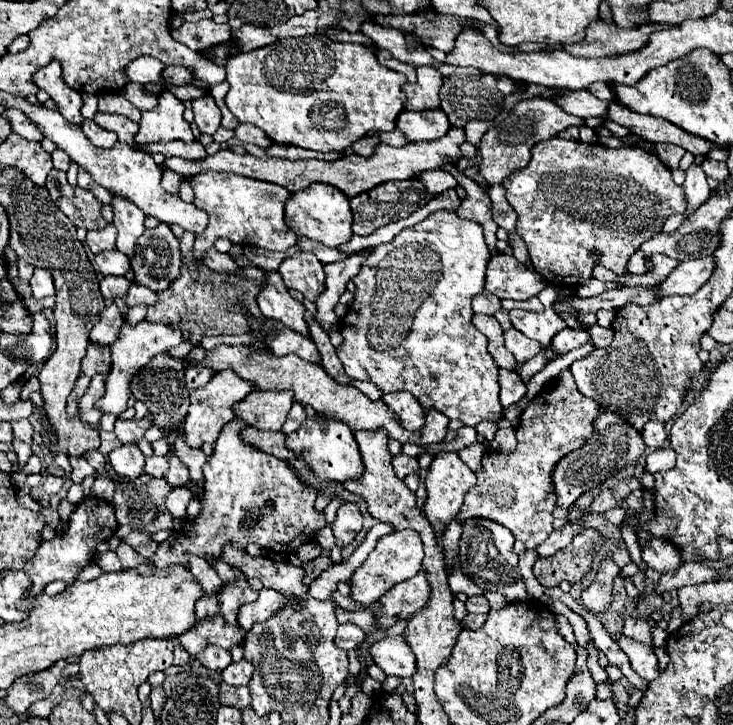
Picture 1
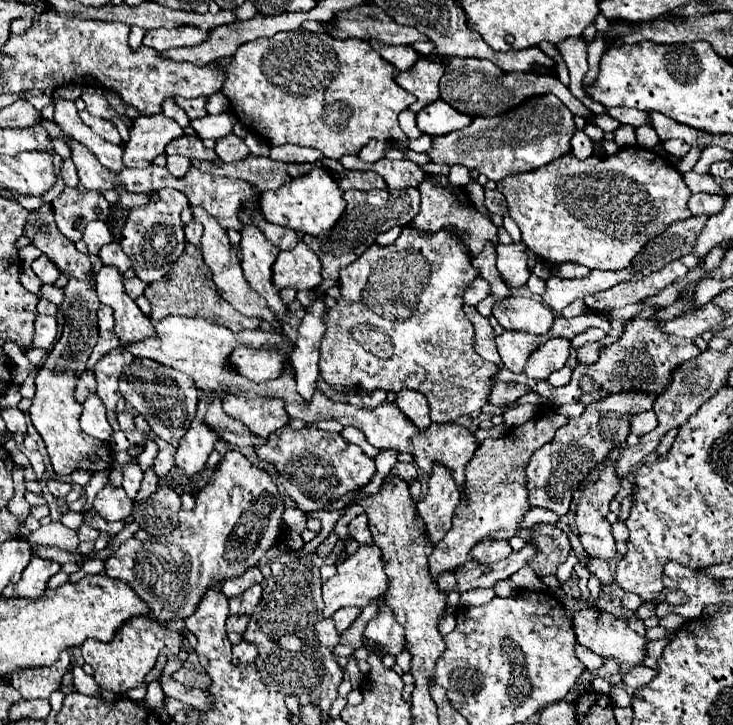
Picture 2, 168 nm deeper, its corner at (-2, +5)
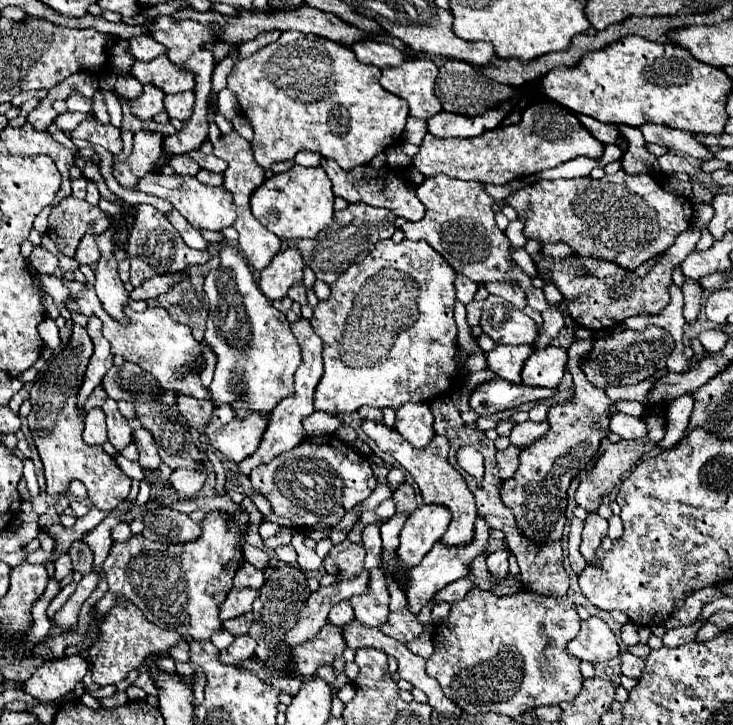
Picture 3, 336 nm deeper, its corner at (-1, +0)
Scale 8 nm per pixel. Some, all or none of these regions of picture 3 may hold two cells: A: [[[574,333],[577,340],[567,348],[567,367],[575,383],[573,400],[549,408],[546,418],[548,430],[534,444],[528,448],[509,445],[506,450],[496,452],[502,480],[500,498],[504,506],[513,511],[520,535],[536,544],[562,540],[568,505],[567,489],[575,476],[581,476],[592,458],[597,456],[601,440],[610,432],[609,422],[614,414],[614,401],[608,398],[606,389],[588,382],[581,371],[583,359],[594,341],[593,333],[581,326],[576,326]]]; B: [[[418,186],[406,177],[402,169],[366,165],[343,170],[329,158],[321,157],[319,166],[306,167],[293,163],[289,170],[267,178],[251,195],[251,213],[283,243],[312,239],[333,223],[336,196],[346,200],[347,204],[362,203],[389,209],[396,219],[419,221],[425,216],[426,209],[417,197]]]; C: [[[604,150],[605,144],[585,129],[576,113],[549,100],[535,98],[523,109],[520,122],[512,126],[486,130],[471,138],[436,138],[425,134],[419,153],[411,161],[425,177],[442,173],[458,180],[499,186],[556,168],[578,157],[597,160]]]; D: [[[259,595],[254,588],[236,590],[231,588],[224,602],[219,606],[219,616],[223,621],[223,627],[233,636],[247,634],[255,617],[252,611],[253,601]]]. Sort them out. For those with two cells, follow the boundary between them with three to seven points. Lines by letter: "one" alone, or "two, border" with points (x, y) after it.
A: two, border (522, 448), (518, 454), (517, 467), (514, 472), (510, 477), (502, 481)
B: two, border (320, 164), (320, 167), (330, 181), (332, 194), (335, 197)
C: one
D: two, border (252, 611), (237, 615), (223, 621)

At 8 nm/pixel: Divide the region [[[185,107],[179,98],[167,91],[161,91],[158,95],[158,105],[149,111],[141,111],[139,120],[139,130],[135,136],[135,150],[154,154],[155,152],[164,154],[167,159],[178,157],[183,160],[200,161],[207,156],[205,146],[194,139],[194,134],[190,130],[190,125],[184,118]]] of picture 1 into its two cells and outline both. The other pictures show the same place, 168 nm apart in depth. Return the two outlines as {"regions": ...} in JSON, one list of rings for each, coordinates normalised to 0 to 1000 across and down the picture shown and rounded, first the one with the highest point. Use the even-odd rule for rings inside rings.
{"regions":[[[[228,126],[216,131],[216,145],[203,153],[192,153],[190,179],[184,188],[184,207],[195,200],[246,193],[262,196],[265,185],[251,163],[252,148],[244,135]]],[[[267,192],[262,196],[239,193],[233,196],[195,200],[194,208],[205,214],[211,210],[224,212],[224,217],[228,219],[232,217],[243,217],[250,221],[273,222],[282,215],[280,201]]]]}

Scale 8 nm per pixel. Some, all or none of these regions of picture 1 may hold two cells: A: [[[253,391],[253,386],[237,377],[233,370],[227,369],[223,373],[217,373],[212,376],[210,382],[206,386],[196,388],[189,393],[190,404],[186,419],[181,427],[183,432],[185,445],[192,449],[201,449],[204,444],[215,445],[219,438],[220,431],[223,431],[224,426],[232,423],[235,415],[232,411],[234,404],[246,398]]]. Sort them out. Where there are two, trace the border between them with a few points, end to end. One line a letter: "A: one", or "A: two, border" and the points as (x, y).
A: one

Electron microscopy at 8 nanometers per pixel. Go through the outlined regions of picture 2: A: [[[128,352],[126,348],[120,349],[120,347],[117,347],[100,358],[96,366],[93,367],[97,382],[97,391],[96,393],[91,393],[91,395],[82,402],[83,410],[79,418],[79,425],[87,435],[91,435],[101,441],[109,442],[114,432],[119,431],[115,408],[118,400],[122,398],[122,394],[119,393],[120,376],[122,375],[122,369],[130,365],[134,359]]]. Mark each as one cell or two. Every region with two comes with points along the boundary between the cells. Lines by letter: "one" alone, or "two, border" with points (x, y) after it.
A: two, border (96, 392), (105, 407), (107, 420), (114, 431)

